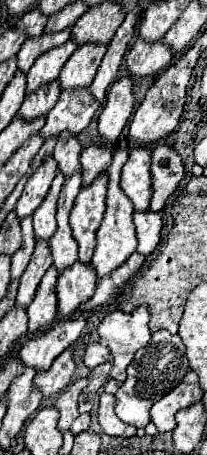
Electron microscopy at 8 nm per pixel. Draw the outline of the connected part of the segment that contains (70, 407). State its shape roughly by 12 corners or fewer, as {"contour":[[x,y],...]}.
{"contour":[[88,379],[68,385],[56,399],[60,431],[80,415],[78,399]]}

